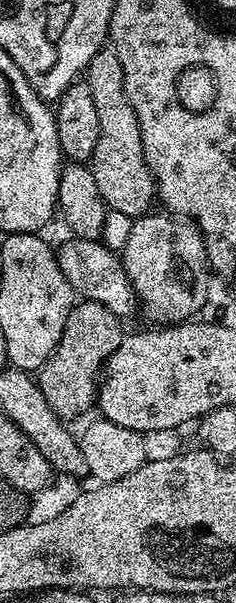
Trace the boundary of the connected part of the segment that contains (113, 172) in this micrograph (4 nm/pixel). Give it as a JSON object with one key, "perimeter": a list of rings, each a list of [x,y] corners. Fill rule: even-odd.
{"perimeter":[[[103,47],[90,60],[84,80],[92,91],[92,103],[96,103],[96,115],[100,118],[100,135],[88,162],[88,168],[99,187],[99,195],[107,210],[120,215],[137,219],[149,214],[150,204],[155,204],[156,201],[154,177],[146,166],[140,125],[136,119],[136,111],[132,111],[126,98],[124,71],[113,47]]]}

